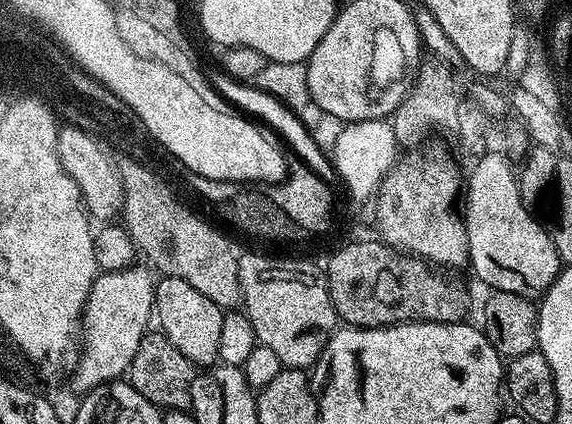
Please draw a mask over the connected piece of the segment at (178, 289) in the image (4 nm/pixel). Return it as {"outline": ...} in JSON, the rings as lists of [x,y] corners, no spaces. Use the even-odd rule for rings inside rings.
{"outline":[[[160,275],[154,281],[155,300],[153,316],[163,335],[189,358],[196,366],[211,366],[219,360],[221,350],[221,322],[225,315],[224,309],[219,308],[200,291],[195,290],[181,278]]]}

